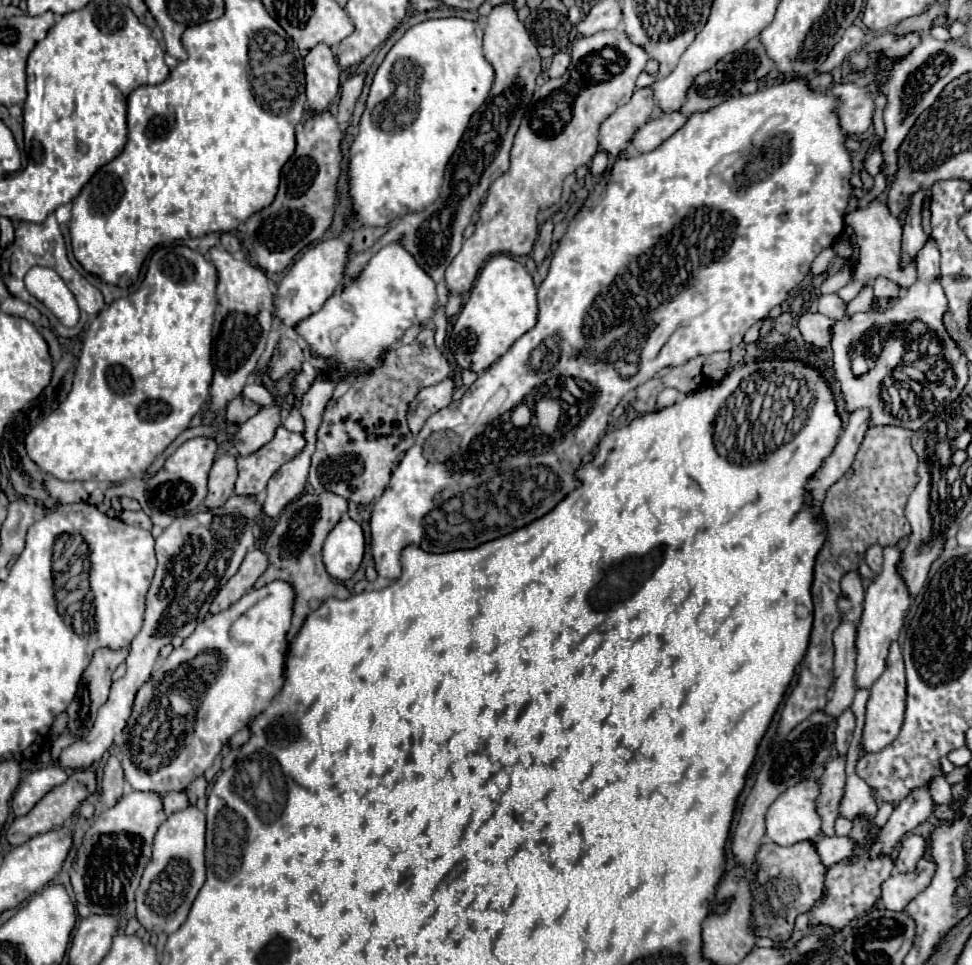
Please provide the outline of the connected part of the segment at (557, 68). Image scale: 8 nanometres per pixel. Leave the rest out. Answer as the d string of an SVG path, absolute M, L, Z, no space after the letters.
M560 51L552 57L552 65L548 67L548 75L550 77L560 77L570 65L570 55L566 51Z

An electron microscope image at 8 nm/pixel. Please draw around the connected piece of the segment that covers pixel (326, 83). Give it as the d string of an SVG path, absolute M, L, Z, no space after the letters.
M318 43L304 57L306 95L314 111L326 111L340 89L340 66L332 49Z

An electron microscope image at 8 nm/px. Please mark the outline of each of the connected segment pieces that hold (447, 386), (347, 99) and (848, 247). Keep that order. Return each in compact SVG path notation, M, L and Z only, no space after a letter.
M444 379L444 381L436 383L436 385L424 387L424 389L418 393L418 397L430 399L430 413L436 413L438 409L450 405L452 395L454 395L454 389L456 389L454 379Z
M366 71L358 73L358 75L352 75L352 77L348 77L344 81L344 85L342 85L342 97L340 97L340 105L338 105L338 117L336 117L338 123L350 119L354 103L358 101L358 97L362 93L364 79L366 79Z
M840 238L833 246L833 250L837 256L841 258L850 258L853 255L853 248L850 240L847 238Z

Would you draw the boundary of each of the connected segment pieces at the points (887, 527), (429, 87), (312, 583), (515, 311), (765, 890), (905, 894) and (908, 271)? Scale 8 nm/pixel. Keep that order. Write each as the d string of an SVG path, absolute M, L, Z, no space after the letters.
M894 425L870 427L850 471L846 471L846 475L842 475L842 479L838 479L830 491L826 491L820 513L828 523L828 539L816 557L814 569L814 629L806 657L800 663L798 685L782 709L776 739L782 739L786 733L790 733L810 713L826 707L826 693L834 683L832 633L842 621L838 611L838 599L844 597L840 587L842 577L850 571L858 571L868 547L894 547L898 541L910 535L910 523L904 519L904 509L910 491L914 491L918 485L918 455L910 445L912 435L914 431Z
M446 17L446 19L428 19L428 21L422 21L414 27L410 27L402 39L388 51L386 59L382 61L382 65L378 67L376 75L374 75L374 81L372 81L372 87L370 87L370 95L368 95L368 101L366 101L366 111L362 115L362 121L360 121L360 133L356 135L352 147L350 147L350 195L352 195L352 203L354 203L354 213L356 213L356 225L388 225L392 221L396 221L398 217L402 217L404 213L410 213L410 211L422 211L426 205L434 203L434 199L438 197L440 193L440 187L442 187L442 175L444 175L444 167L450 159L450 155L456 151L466 127L468 127L468 121L472 117L472 113L484 103L486 95L490 93L490 87L492 87L492 81L494 81L494 69L490 67L488 59L482 55L482 35L484 35L484 29L478 21L468 21L468 19L462 19L462 17Z
M304 493L300 499L286 505L272 533L266 537L264 551L268 553L270 563L268 563L266 573L256 581L256 587L262 587L274 579L282 579L294 585L296 603L294 603L292 629L288 631L288 641L296 637L306 615L310 615L310 611L316 611L326 599L330 597L348 599L350 597L350 591L344 585L340 585L336 579L332 579L322 563L322 545L346 509L348 509L348 501L334 493L320 493L320 495Z
M500 253L490 257L484 269L480 271L470 291L470 299L458 313L458 319L448 337L448 345L450 351L454 353L456 363L462 369L482 373L498 357L502 357L516 339L520 339L526 331L530 331L536 319L538 319L538 301L530 273L510 255Z
M764 841L758 855L758 867L760 871L756 873L756 879L752 881L752 893L754 893L754 923L758 927L758 937L770 937L772 941L786 941L792 935L794 929L794 919L800 913L806 913L812 903L822 895L824 889L824 877L826 877L826 867L820 861L820 855L816 851L816 845L812 841L802 841L802 843L794 843L790 847L778 847L776 843Z
M922 859L924 867L920 865L914 873L892 873L890 879L882 883L882 903L890 911L904 911L910 899L914 899L920 891L930 885L934 877L934 861Z
M872 201L866 209L858 209L852 215L852 227L854 227L854 235L856 235L856 245L858 245L858 263L854 267L856 275L854 275L854 283L846 285L844 289L838 291L838 295L848 303L856 297L856 293L862 289L864 281L876 279L876 277L886 277L886 279L894 279L894 283L898 283L898 287L902 289L910 289L916 281L916 263L910 263L910 267L902 267L902 251L900 251L900 243L902 243L902 225L898 223L896 217L890 215L888 207L880 201Z

